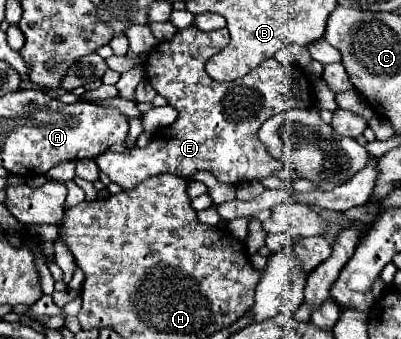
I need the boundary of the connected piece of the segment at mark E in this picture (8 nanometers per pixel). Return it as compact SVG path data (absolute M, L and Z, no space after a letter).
M187 27L187 29L177 31L173 39L161 41L157 47L153 47L149 51L147 65L145 65L147 81L153 85L153 89L159 95L163 95L169 101L169 105L173 109L179 111L179 117L173 125L155 133L155 137L151 139L151 143L145 149L125 149L123 153L105 151L103 155L99 155L95 159L95 163L99 165L99 169L103 173L109 175L109 179L113 183L117 183L121 189L127 191L127 189L133 189L143 179L161 175L161 173L173 173L173 175L191 179L197 171L211 171L219 181L239 185L243 181L257 181L261 177L269 177L277 169L281 169L283 161L275 161L273 157L269 157L269 153L265 151L265 147L261 147L261 141L257 139L257 131L263 125L263 121L267 121L269 117L273 117L281 111L295 109L295 107L309 107L311 105L311 85L309 85L311 79L307 81L307 77L303 77L301 73L297 77L291 75L289 67L279 63L273 57L273 59L265 59L257 69L253 69L251 73L247 73L241 79L217 83L207 75L205 63L215 53L219 53L227 43L229 43L227 29L203 33L195 27Z

